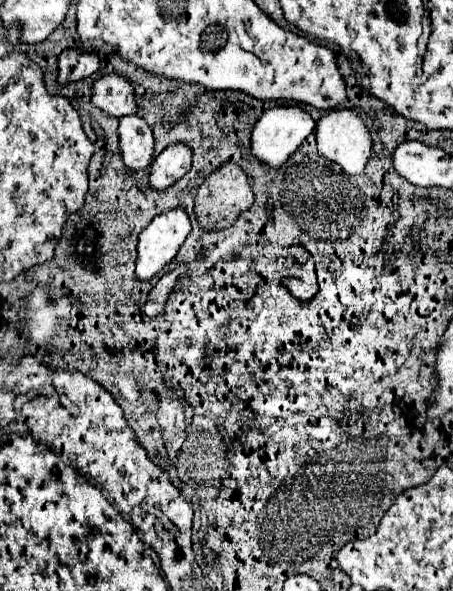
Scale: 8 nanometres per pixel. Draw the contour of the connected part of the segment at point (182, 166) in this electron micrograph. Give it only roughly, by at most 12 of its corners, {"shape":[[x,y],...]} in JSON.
{"shape":[[167,147],[149,171],[151,189],[167,189],[191,167],[191,149]]}

